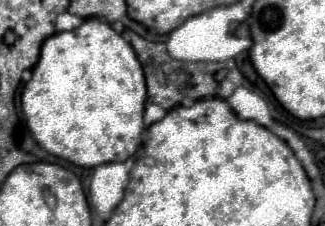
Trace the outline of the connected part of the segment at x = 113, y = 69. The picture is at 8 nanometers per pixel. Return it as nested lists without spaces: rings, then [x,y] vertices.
[[[87,18],[71,32],[57,32],[41,46],[41,58],[21,94],[27,126],[41,148],[77,166],[123,162],[141,144],[145,76],[135,50],[107,22]]]

